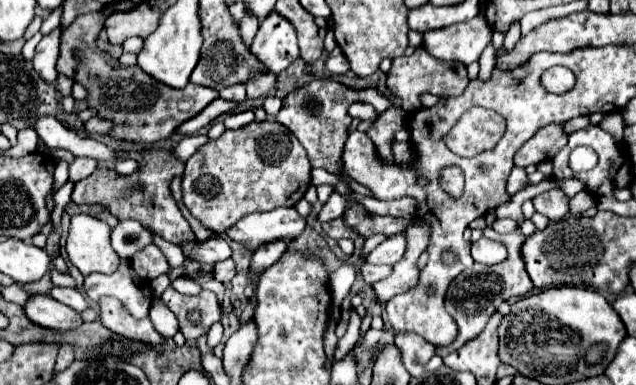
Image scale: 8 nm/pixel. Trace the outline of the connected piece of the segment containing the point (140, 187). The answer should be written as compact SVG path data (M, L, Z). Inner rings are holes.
M145 149L143 153L147 159L145 169L135 171L129 177L119 177L115 171L107 171L107 169L97 169L87 179L75 183L73 197L71 197L73 203L77 203L77 205L81 205L81 203L91 203L91 205L103 203L109 207L109 211L119 221L137 219L145 227L151 227L157 235L161 235L165 241L171 241L171 243L195 239L189 223L181 215L175 199L171 197L171 189L169 189L171 179L177 175L183 175L183 163L173 159L169 155L169 151L165 151L165 149Z

